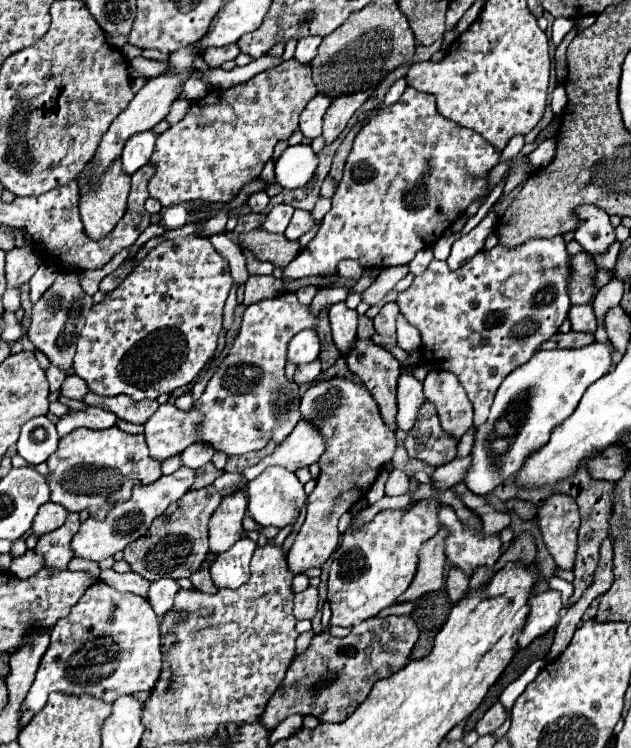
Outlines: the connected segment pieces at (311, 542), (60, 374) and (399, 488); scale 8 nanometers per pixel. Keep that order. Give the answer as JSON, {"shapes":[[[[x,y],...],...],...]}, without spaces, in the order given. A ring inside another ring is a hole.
{"shapes":[[[[348,379],[320,381],[304,393],[300,413],[304,421],[312,423],[320,431],[326,451],[318,459],[320,475],[316,479],[316,487],[308,495],[306,519],[286,557],[294,575],[310,567],[322,567],[330,559],[340,539],[338,519],[350,511],[354,503],[366,497],[368,489],[396,451],[394,431],[382,423],[376,401],[360,383]]],[[[50,365],[50,369],[46,371],[46,379],[50,383],[50,393],[58,393],[60,385],[64,381],[64,371],[58,369],[58,367],[54,367],[54,365]]],[[[392,471],[388,477],[388,483],[386,483],[386,495],[392,497],[396,493],[406,493],[408,481],[410,481],[410,477],[404,471]]]]}

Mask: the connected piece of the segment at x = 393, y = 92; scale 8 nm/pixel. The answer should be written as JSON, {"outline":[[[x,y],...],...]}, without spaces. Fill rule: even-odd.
{"outline":[[[398,79],[398,81],[390,87],[388,95],[384,97],[384,105],[386,105],[386,107],[388,107],[388,105],[394,105],[394,103],[400,99],[400,95],[402,95],[404,89],[406,89],[406,81],[404,81],[404,79]]]}

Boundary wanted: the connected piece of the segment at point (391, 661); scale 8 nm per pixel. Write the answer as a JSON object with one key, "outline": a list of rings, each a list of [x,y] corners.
{"outline":[[[388,615],[386,619],[382,619],[382,617],[366,619],[366,621],[358,623],[358,625],[354,625],[350,635],[346,635],[346,637],[332,637],[328,633],[316,635],[312,639],[310,647],[302,655],[298,655],[292,661],[292,665],[288,667],[286,677],[280,683],[278,691],[268,701],[268,705],[266,705],[266,709],[264,709],[262,717],[260,717],[260,723],[268,731],[272,731],[284,717],[294,715],[294,713],[298,713],[298,715],[314,715],[320,721],[328,721],[328,723],[344,721],[356,709],[356,687],[358,687],[358,703],[362,703],[368,697],[372,685],[378,679],[384,679],[384,677],[392,675],[392,673],[400,671],[408,663],[408,657],[410,657],[410,651],[412,651],[416,639],[418,639],[416,623],[410,617],[394,617],[394,615]]]}

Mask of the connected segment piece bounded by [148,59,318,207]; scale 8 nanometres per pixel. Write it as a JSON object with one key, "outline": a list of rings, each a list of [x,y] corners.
{"outline":[[[288,59],[270,71],[254,75],[246,83],[240,83],[230,89],[212,89],[206,97],[192,101],[188,115],[156,139],[156,147],[150,159],[154,165],[154,175],[148,181],[150,197],[158,199],[162,207],[196,199],[212,203],[232,201],[234,195],[242,189],[242,185],[250,183],[252,179],[258,179],[266,161],[272,159],[274,145],[278,141],[286,141],[298,129],[298,117],[316,93],[318,91],[312,83],[310,65],[296,63],[296,59]]]}

